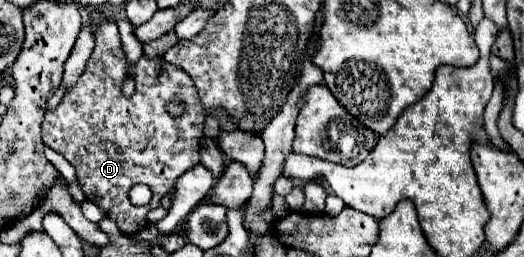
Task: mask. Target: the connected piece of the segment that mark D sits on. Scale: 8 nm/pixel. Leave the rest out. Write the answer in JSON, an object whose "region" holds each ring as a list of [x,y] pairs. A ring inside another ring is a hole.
{"region":[[[102,20],[94,30],[94,38],[96,46],[84,74],[58,108],[46,112],[42,138],[46,146],[60,152],[76,168],[86,200],[106,210],[122,232],[136,234],[148,224],[146,216],[152,206],[134,206],[128,198],[130,188],[138,182],[148,184],[154,194],[150,204],[160,204],[160,198],[174,186],[176,178],[200,164],[204,108],[192,78],[166,60],[142,56],[130,68],[116,22]],[[126,74],[136,78],[136,94],[132,98],[122,96],[120,86]],[[172,100],[184,102],[184,114],[178,118],[166,110]]]}

